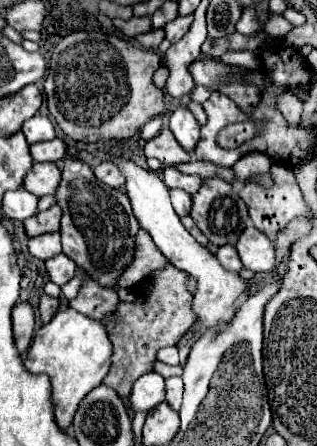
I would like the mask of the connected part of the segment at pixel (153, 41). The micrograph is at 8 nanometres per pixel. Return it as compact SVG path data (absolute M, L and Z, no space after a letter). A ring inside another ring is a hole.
M152 29L152 31L148 31L148 33L142 33L142 35L138 35L136 37L136 41L142 45L142 47L146 47L146 49L158 49L158 45L162 43L162 39L164 39L164 29Z

